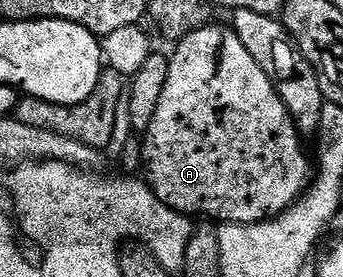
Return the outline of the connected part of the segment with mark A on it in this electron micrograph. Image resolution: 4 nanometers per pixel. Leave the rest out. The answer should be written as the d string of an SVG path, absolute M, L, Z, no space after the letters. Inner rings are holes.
M206 25L202 27L202 30L205 35L197 33L197 39L188 35L185 39L180 40L176 44L177 52L169 59L169 76L163 89L165 103L159 101L158 107L161 109L161 115L155 113L153 117L157 120L157 127L151 127L153 129L153 147L149 147L149 163L143 167L143 171L153 171L153 181L147 186L161 203L165 203L166 206L172 207L176 212L184 213L186 216L205 217L208 211L213 211L209 219L220 221L222 224L257 223L288 210L304 195L311 182L309 159L305 156L304 149L301 148L300 141L302 142L302 140L299 138L299 132L294 127L290 113L277 93L277 88L273 86L267 73L263 73L263 69L251 57L251 53L247 53L247 49L243 49L237 34L231 29L225 28L224 31L223 28L214 27L214 25ZM217 103L221 103L221 107L225 107L225 111L217 111Z

